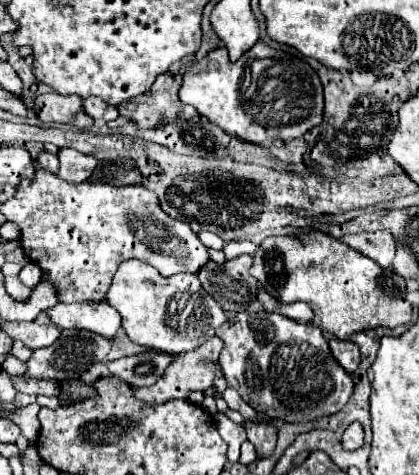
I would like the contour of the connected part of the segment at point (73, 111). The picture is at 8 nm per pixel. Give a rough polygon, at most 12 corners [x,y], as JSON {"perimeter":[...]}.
{"perimeter":[[42,94],[34,112],[42,122],[88,130],[94,120],[84,114],[82,98]]}

